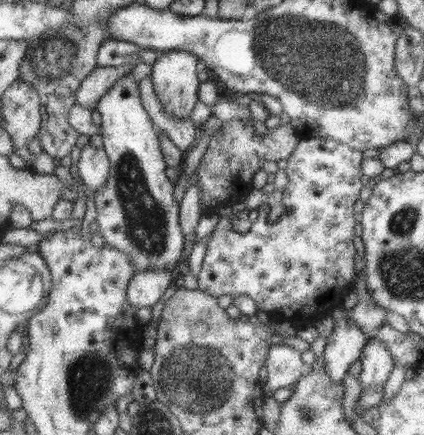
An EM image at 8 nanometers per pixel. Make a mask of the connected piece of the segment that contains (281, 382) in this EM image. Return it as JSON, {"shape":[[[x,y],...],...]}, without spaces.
{"shape":[[[277,342],[275,345],[270,346],[264,364],[267,369],[267,382],[263,384],[263,394],[265,397],[272,396],[273,391],[279,388],[293,388],[297,380],[311,370],[311,366],[305,366],[301,361],[300,352],[293,350],[291,346],[286,346]]]}

